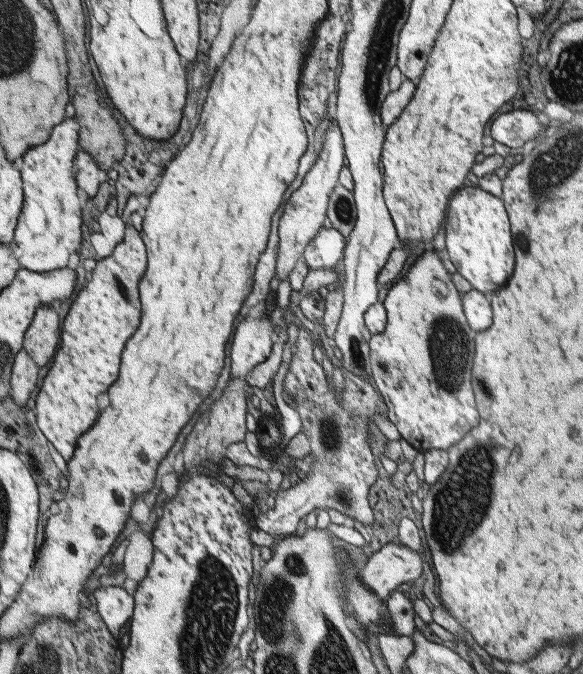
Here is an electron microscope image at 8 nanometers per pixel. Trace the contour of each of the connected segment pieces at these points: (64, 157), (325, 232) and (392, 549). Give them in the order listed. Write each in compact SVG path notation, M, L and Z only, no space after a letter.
M78 118L67 119L55 128L55 132L46 144L32 147L26 153L20 165L23 168L27 202L16 231L15 242L9 243L16 256L23 262L23 268L33 271L50 272L60 268L68 268L72 254L80 253L84 242L84 208L87 198L79 183L78 158L80 147L80 130L82 124Z
M322 227L306 246L303 257L309 270L336 268L341 262L347 238L334 227Z
M400 543L386 544L372 553L358 577L386 601L400 584L415 581L421 574L422 559L418 552Z

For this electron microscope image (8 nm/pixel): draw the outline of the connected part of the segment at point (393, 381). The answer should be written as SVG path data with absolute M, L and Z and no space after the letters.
M434 249L426 250L420 255L406 276L390 284L388 289L383 302L387 312L386 327L382 335L372 335L368 343L374 386L376 388L380 386L379 392L383 398L388 398L387 417L390 422L397 426L401 437L418 453L424 454L433 449L447 452L480 422L470 376L476 332L467 322L463 300L460 300L460 294L452 284L450 272L444 268L438 252Z

